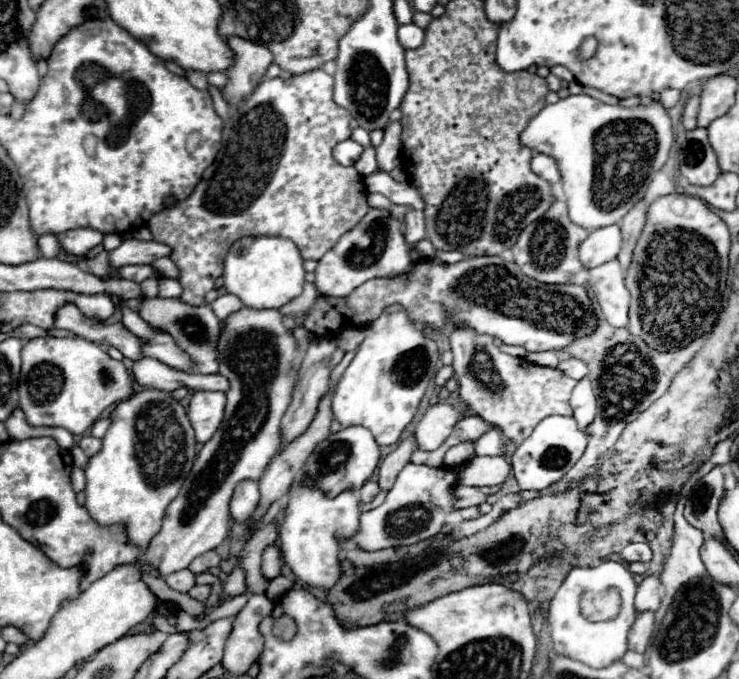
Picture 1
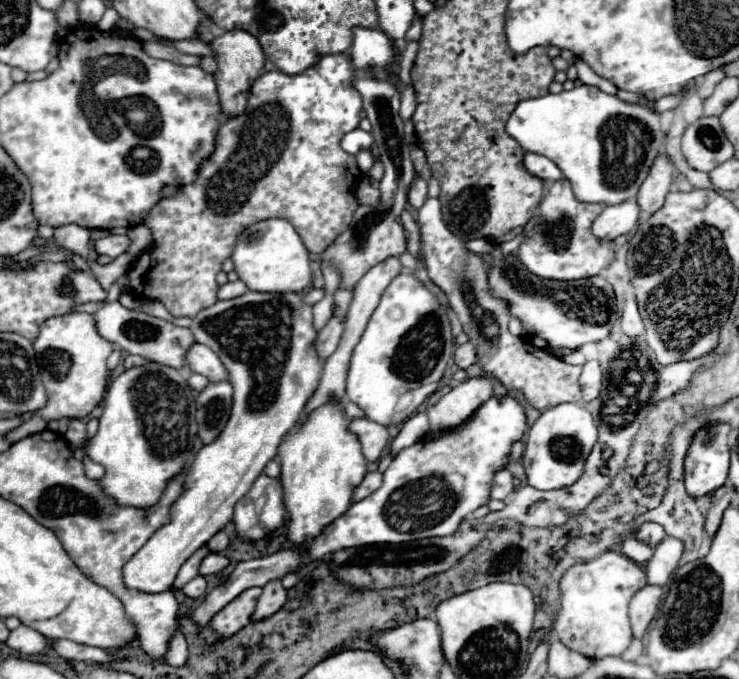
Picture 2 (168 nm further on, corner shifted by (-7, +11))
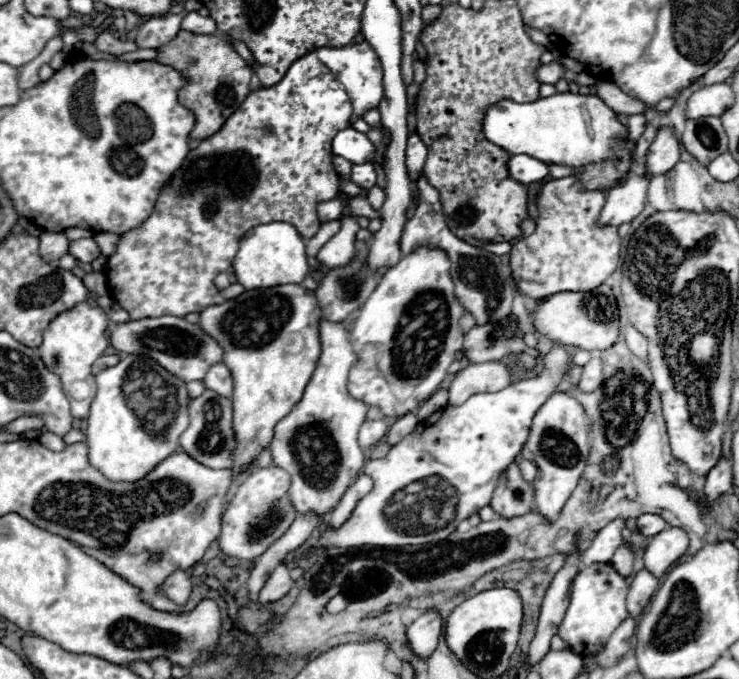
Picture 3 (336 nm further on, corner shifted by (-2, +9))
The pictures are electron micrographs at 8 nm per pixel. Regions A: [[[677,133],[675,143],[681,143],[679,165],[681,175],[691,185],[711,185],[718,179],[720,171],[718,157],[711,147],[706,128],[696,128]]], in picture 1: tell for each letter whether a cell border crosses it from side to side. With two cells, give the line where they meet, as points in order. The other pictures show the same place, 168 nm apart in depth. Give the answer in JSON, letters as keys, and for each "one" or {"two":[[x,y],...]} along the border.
{"A":"one"}

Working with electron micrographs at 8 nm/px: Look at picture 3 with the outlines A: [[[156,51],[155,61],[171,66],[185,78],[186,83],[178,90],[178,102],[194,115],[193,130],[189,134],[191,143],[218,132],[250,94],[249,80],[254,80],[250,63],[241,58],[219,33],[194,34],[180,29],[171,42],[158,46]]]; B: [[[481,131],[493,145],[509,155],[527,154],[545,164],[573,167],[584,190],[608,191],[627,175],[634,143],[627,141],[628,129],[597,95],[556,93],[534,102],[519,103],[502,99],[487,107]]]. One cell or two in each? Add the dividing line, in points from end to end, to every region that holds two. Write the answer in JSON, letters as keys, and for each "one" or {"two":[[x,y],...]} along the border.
{"A":"one","B":"one"}

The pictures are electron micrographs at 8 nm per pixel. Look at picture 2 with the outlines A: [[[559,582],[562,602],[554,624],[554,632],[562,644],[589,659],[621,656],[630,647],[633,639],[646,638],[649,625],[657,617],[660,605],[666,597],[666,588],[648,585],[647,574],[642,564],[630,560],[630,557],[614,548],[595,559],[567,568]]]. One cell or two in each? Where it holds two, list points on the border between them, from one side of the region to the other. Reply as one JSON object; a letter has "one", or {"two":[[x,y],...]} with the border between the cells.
{"A":{"two":[[647,585],[642,587],[631,598],[628,605],[628,620],[633,638]]}}

